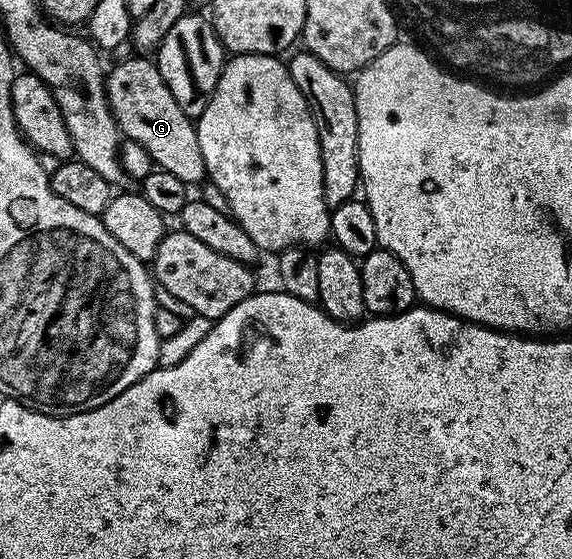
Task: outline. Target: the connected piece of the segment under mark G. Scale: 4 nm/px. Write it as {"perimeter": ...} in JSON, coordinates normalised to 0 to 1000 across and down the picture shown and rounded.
{"perimeter":[[[233,100],[212,111],[198,127],[189,127],[180,147],[180,166],[191,199],[205,218],[205,231],[224,252],[257,265],[269,299],[313,315],[325,329],[351,329],[360,324],[355,265],[348,265],[348,243],[339,213],[306,186],[299,157],[274,127],[273,109],[253,100]]]}

